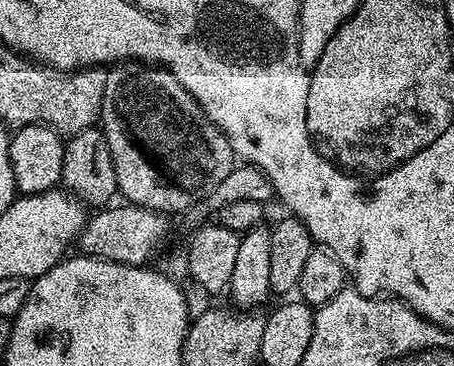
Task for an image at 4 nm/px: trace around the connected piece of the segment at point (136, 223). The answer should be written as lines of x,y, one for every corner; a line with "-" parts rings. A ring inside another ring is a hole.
118,205
99,209
95,218
94,215
89,217
78,237
77,245
82,246
83,255
92,258
103,258
129,266
145,266
151,261
149,258
165,244
166,237
170,234
171,219
157,210
149,210
143,206

